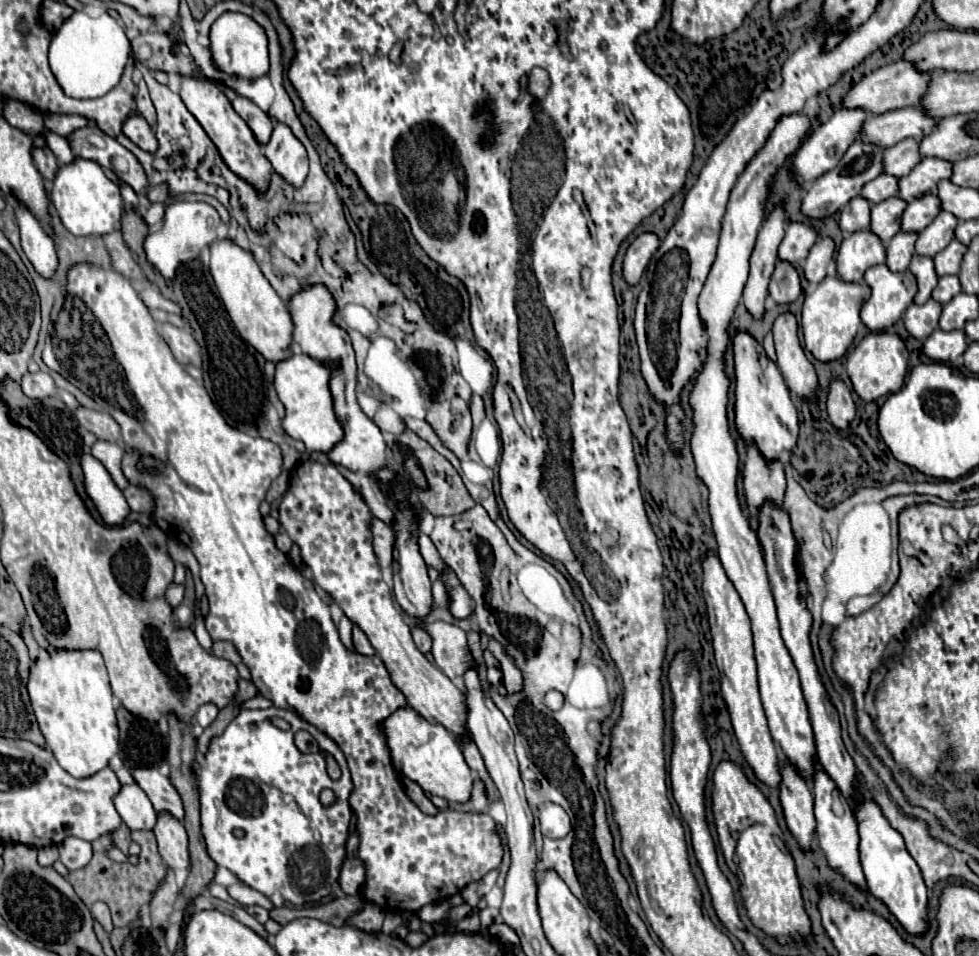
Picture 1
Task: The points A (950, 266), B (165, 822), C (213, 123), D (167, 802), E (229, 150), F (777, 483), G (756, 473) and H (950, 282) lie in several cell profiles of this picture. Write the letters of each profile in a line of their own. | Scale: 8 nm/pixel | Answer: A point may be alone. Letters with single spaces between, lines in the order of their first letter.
A
B
C E
D
F G
H

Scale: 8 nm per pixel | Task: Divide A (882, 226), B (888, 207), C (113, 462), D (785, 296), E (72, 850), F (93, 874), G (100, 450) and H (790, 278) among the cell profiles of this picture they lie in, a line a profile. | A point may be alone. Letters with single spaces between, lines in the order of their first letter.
A B
C G
D H
E
F

